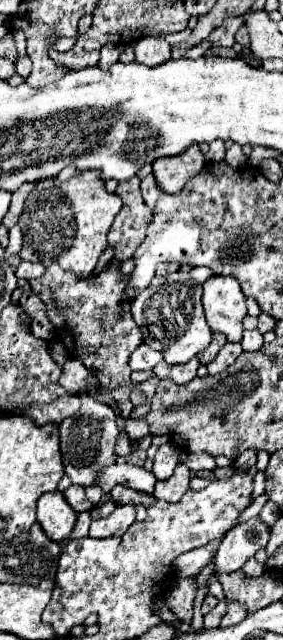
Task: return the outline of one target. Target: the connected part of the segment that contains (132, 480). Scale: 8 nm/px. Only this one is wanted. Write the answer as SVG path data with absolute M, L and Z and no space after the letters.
M114 462L112 466L106 466L106 470L96 474L96 484L94 486L100 488L104 494L108 494L118 484L134 488L134 490L140 490L140 492L146 492L146 494L152 494L154 484L156 484L154 480L156 480L154 474L144 470L144 468L140 468L140 466Z

